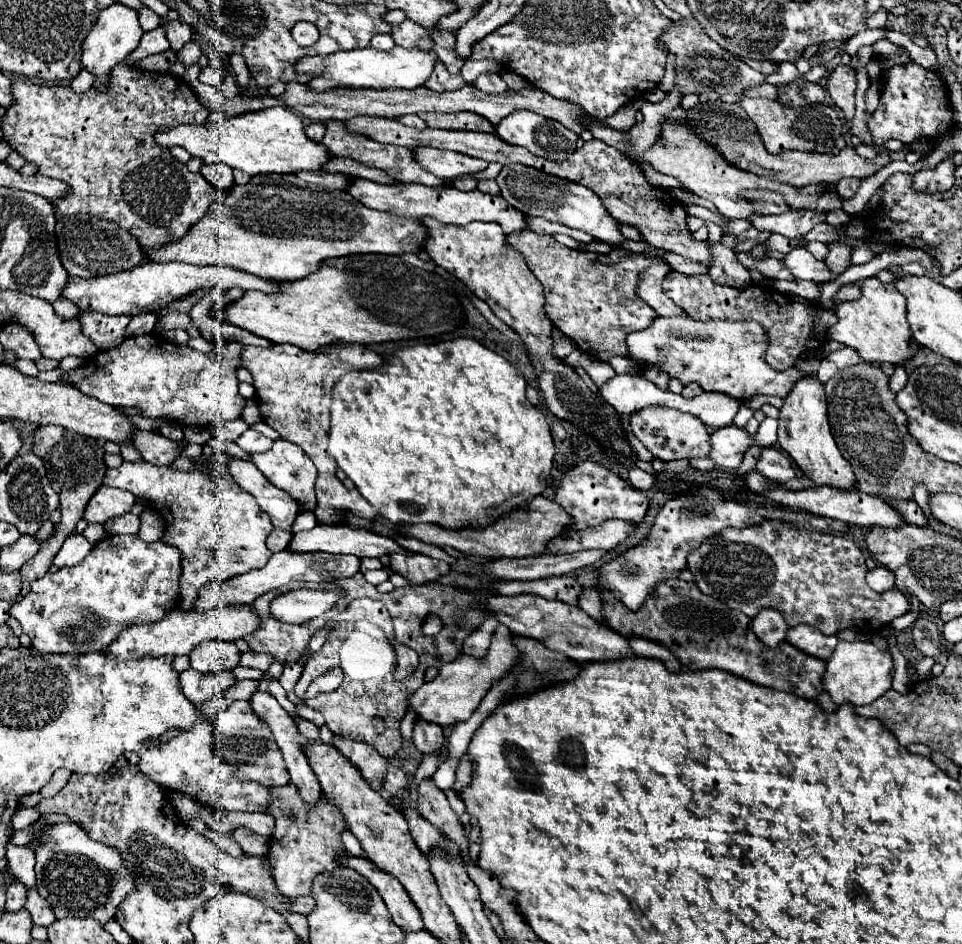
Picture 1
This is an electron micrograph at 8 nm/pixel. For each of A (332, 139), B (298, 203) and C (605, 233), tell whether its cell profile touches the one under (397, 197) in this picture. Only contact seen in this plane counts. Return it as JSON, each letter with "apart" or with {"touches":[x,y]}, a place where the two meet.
{"A":{"touches":[418,183]},"B":{"touches":[379,210]},"C":{"touches":[513,206]}}

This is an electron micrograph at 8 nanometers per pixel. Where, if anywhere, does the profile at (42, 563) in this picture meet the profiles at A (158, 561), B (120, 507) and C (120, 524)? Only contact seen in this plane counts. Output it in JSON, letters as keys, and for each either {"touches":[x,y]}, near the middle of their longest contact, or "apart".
{"A":{"touches":[40,578]},"B":{"touches":[89,499]},"C":"apart"}

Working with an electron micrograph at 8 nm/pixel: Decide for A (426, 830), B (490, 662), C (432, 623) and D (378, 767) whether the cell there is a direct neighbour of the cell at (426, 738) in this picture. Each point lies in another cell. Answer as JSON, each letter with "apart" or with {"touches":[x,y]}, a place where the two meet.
{"A":"apart","B":{"touches":[430,721]},"C":"apart","D":"apart"}

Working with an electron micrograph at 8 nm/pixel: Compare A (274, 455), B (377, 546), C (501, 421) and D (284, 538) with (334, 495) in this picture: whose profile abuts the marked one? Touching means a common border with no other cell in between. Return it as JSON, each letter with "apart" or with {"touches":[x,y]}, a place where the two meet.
{"A":{"touches":[313,464]},"B":{"touches":[327,523]},"C":{"touches":[339,379]},"D":"apart"}

